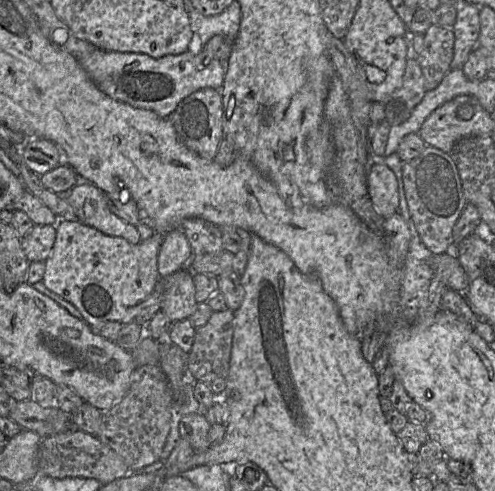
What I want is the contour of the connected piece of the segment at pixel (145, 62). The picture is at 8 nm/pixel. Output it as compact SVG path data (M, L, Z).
M95 49L88 57L79 59L79 62L97 88L113 100L153 111L161 118L168 118L179 103L192 93L204 88L221 90L226 69L217 59L212 59L204 66L205 57L204 49L199 54L188 50L159 59L140 53Z

